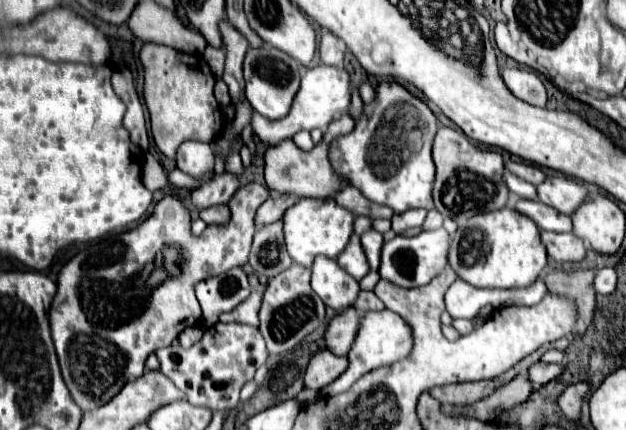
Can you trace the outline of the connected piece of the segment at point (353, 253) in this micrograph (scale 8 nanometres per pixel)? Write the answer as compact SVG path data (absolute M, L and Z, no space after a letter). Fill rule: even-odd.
M351 236L345 252L337 258L339 266L345 268L355 280L361 280L367 272L369 272L369 264L367 264L367 258L365 258L365 252L361 248L361 242L359 242L359 236Z

